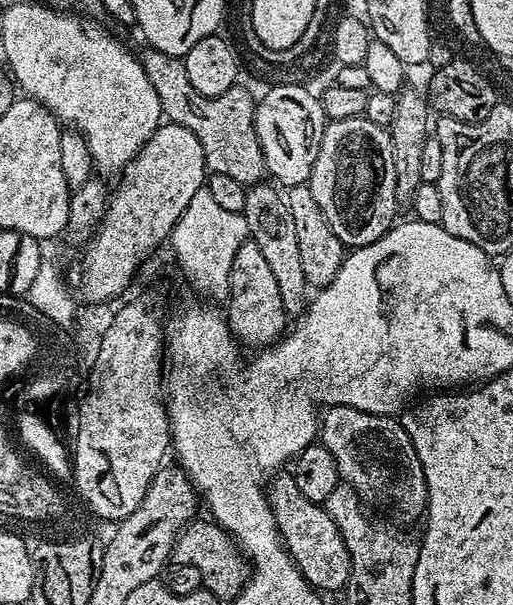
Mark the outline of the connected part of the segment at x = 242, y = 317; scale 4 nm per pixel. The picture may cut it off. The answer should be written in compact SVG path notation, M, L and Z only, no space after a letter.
M252 240L244 242L235 253L227 302L229 302L229 310L227 309L229 330L246 347L264 348L276 342L287 329L287 315L279 296L274 273L271 272L266 257L259 250L259 245Z

